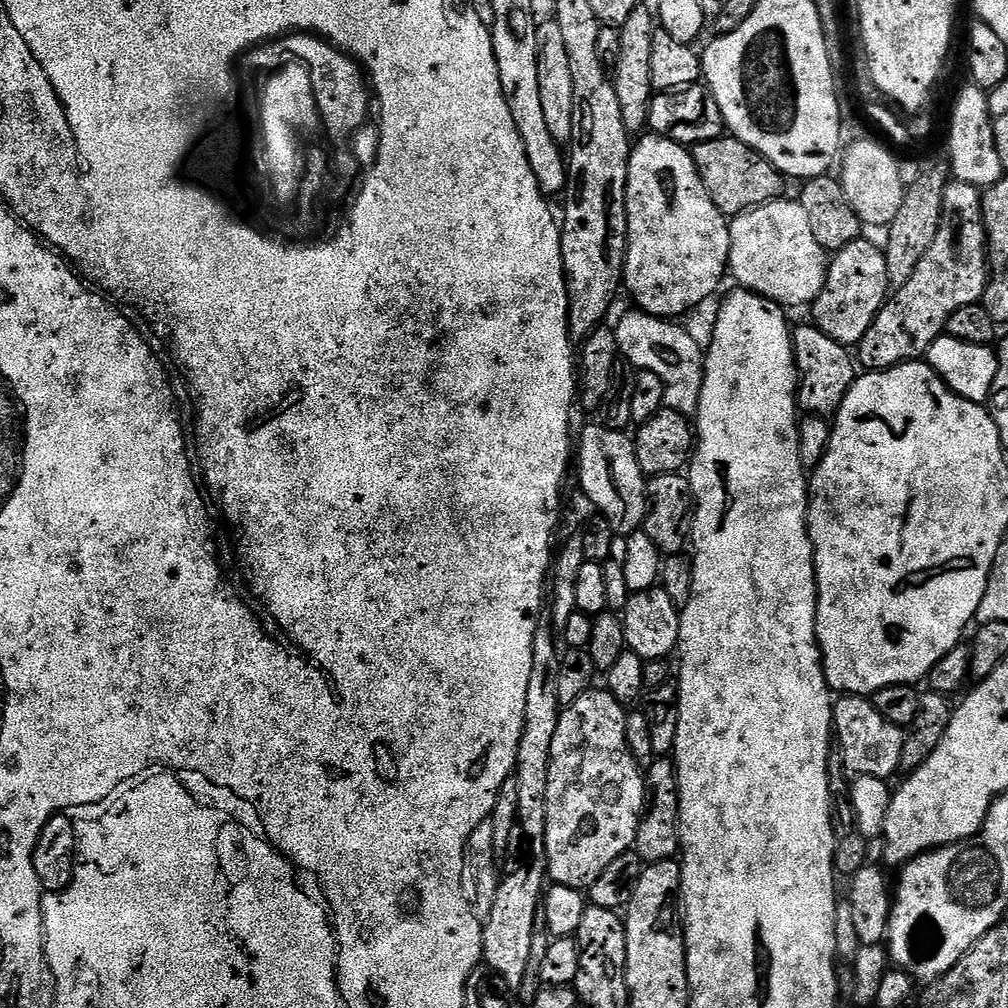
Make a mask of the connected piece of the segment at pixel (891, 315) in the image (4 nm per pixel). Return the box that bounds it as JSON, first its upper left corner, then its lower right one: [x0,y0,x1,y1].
[858,182,988,372]

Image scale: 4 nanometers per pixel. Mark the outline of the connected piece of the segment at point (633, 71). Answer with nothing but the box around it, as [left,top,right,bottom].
[611,6,657,134]

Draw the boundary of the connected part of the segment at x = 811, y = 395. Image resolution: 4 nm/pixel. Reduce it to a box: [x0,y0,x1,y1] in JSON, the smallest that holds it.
[792,324,858,417]

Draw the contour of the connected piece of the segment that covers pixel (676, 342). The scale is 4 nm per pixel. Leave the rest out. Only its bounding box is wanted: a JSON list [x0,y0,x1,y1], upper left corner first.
[626,310,705,413]

